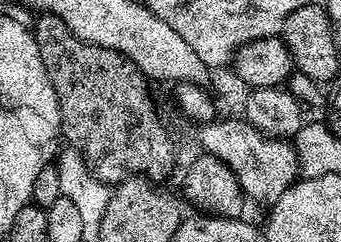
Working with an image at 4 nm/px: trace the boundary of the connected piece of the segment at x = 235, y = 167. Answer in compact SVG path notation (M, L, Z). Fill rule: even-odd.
M216 119L198 126L199 145L204 154L215 156L228 165L229 171L236 176L237 183L243 190L244 198L260 201L264 207L274 205L290 185L295 184L300 176L299 160L294 144L290 140L266 137L257 131L246 119L222 121Z

